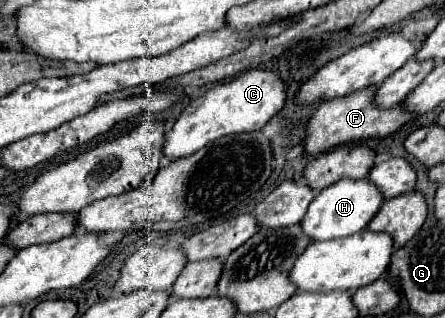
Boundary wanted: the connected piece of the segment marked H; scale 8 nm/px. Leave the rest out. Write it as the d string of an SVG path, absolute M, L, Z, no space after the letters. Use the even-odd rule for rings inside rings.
M340 179L334 185L322 189L308 207L308 213L302 219L302 229L312 241L328 241L338 237L354 235L372 221L380 209L384 197L376 185L370 185L366 179Z

